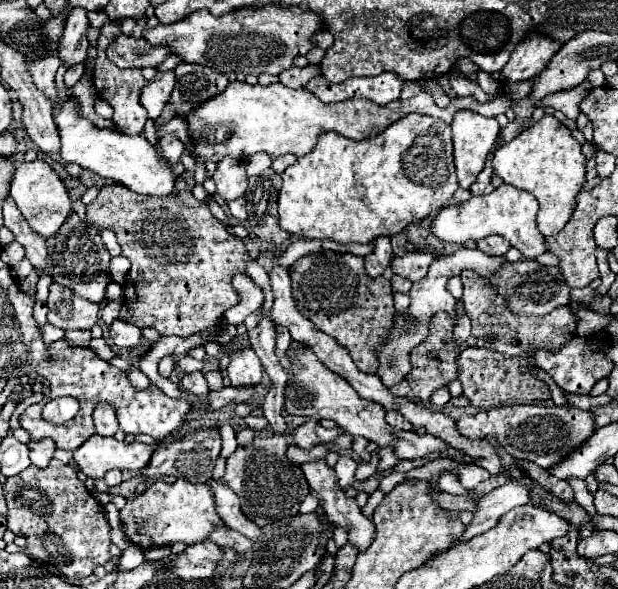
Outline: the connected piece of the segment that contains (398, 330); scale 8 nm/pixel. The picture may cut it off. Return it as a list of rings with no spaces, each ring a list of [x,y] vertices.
[[[461,247],[453,255],[439,257],[431,263],[429,273],[421,281],[413,283],[413,287],[409,291],[411,303],[409,303],[407,311],[395,315],[393,331],[389,333],[389,339],[385,339],[385,347],[377,347],[377,359],[379,359],[377,377],[381,379],[381,383],[385,383],[385,387],[391,389],[391,387],[399,385],[409,375],[409,371],[411,371],[411,361],[409,361],[411,351],[419,345],[419,335],[425,337],[429,333],[429,323],[431,323],[433,313],[447,311],[455,319],[455,297],[451,297],[451,293],[445,289],[445,283],[449,281],[449,277],[459,275],[463,269],[473,269],[483,277],[491,277],[503,263],[505,263],[503,257],[491,257],[491,255],[485,255],[479,249],[465,249],[465,247]]]

